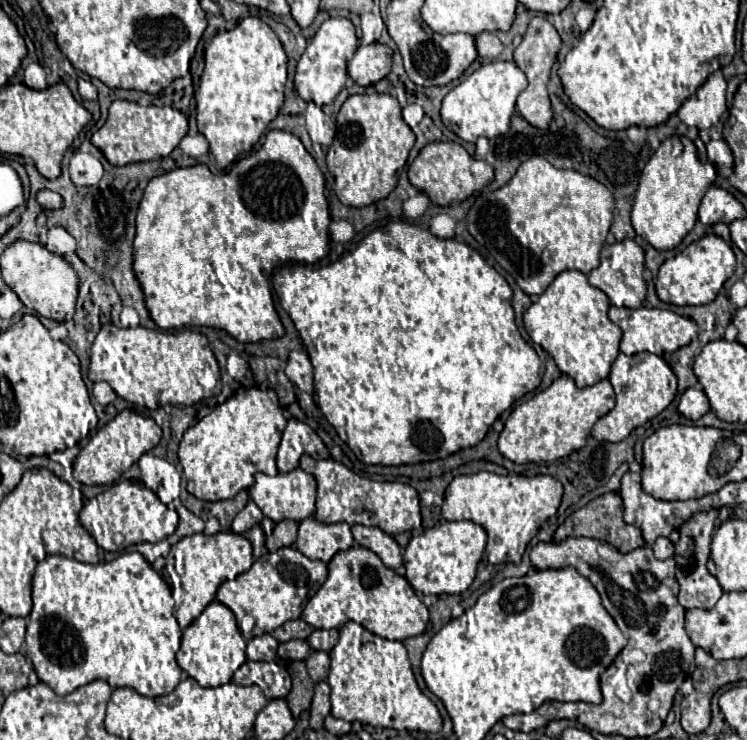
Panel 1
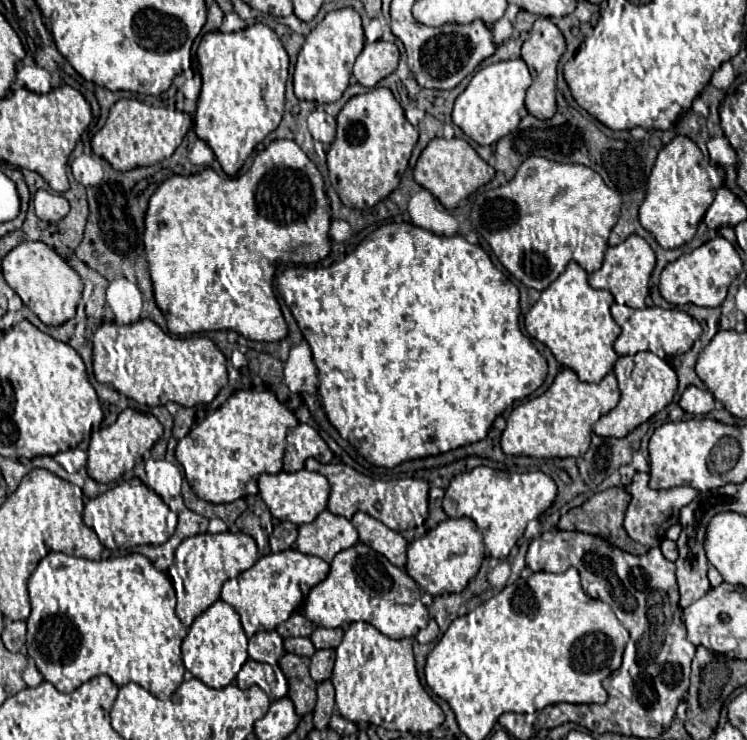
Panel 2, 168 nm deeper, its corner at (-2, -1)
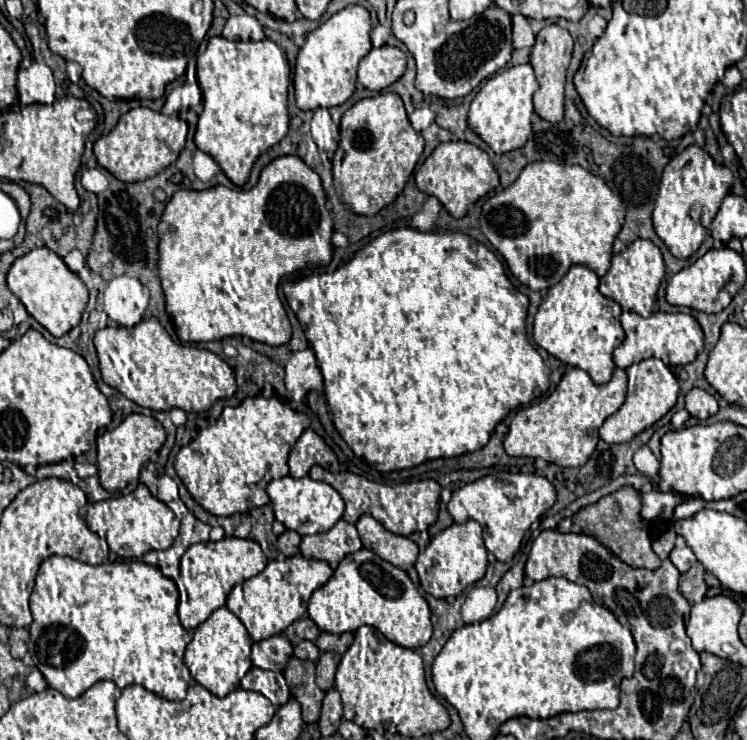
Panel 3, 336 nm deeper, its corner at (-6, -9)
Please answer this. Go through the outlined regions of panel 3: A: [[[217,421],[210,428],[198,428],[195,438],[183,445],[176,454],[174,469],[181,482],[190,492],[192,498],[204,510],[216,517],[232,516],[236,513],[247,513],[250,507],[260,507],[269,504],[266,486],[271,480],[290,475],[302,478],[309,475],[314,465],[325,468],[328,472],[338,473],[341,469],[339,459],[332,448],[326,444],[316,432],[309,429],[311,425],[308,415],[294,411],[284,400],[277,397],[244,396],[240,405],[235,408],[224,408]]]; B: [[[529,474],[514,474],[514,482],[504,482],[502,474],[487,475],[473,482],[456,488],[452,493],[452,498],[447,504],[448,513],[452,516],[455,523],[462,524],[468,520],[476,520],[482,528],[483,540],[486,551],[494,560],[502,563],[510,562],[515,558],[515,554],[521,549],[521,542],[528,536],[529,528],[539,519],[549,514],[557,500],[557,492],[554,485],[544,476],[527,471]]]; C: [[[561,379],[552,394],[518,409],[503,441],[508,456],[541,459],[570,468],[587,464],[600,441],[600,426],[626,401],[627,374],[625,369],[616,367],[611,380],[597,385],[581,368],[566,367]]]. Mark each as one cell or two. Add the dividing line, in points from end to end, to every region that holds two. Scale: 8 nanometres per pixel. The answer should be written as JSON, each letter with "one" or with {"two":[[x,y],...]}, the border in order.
{"A":{"two":[[308,429],[295,441],[288,454],[289,474]]},"B":"one","C":"one"}

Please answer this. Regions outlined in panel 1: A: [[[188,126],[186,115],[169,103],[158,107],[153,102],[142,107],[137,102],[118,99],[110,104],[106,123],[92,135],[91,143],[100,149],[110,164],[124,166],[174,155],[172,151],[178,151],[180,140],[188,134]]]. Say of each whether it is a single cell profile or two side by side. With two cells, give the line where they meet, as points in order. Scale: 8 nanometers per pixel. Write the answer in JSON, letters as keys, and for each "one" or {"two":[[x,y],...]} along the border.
{"A":"one"}

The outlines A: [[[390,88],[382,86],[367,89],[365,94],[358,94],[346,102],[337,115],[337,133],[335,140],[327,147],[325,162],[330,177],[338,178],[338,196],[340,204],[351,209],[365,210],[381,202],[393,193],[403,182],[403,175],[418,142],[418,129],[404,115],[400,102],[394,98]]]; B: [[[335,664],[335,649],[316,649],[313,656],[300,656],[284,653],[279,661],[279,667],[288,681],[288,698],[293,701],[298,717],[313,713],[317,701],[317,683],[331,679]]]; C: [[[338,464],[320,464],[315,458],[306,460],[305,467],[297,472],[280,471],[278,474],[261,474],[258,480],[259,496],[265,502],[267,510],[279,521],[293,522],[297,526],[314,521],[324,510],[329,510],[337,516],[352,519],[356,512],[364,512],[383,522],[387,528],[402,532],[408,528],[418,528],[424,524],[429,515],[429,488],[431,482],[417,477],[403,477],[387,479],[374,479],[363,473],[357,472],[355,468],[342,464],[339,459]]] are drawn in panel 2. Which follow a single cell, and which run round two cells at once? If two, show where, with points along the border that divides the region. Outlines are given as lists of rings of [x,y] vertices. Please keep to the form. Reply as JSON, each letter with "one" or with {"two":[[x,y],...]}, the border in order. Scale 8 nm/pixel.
{"A":"one","B":{"two":[[311,657],[308,664],[308,672],[316,683]]},"C":{"two":[[305,466],[311,471],[321,473],[329,483],[330,490],[327,497],[327,508]]}}

